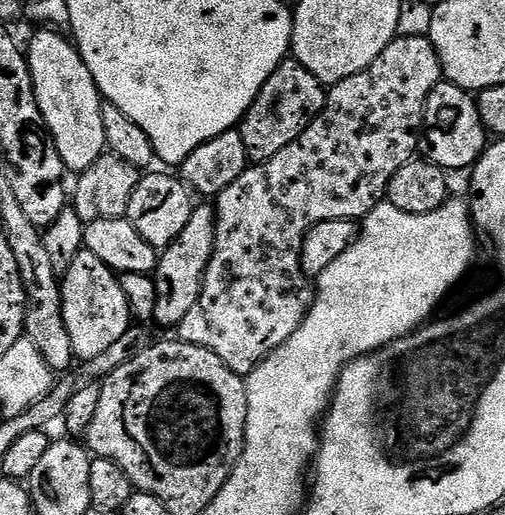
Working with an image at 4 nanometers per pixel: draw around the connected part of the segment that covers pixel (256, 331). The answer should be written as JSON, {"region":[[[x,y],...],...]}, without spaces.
{"region":[[[398,35],[387,45],[384,53],[380,53],[380,57],[376,57],[376,61],[372,61],[372,65],[368,69],[333,84],[327,90],[326,108],[312,121],[312,125],[308,125],[308,129],[304,129],[304,133],[300,133],[300,137],[296,137],[296,141],[292,141],[292,145],[284,145],[284,149],[280,149],[280,153],[276,153],[276,157],[247,166],[243,175],[236,177],[236,181],[232,181],[232,185],[228,185],[228,189],[224,189],[216,196],[216,202],[213,204],[214,220],[216,221],[214,252],[206,266],[200,294],[188,307],[188,323],[190,319],[190,327],[194,330],[195,335],[193,338],[199,347],[207,347],[210,351],[220,352],[222,358],[227,361],[233,360],[233,355],[242,347],[244,358],[255,358],[254,360],[261,361],[280,345],[284,345],[284,341],[288,341],[288,337],[292,337],[292,333],[296,333],[296,329],[300,329],[300,325],[306,320],[306,312],[310,310],[310,305],[314,302],[316,294],[311,280],[306,278],[300,265],[300,249],[304,237],[320,221],[336,221],[337,219],[361,221],[366,218],[370,210],[386,199],[386,190],[392,177],[396,177],[396,171],[415,158],[416,152],[419,150],[422,122],[426,116],[426,102],[432,89],[436,89],[436,85],[443,82],[443,79],[442,66],[430,38],[425,35]]]}

